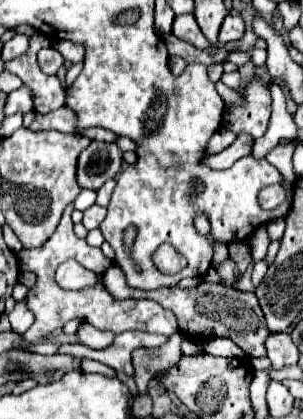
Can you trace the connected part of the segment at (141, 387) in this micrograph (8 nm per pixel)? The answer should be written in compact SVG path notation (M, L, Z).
M175 333L169 337L169 341L157 349L137 349L133 353L133 365L135 365L135 383L137 383L137 391L139 395L147 395L147 379L153 379L155 373L159 373L161 369L167 369L171 365L175 365L181 359L181 341L185 339L185 335Z

